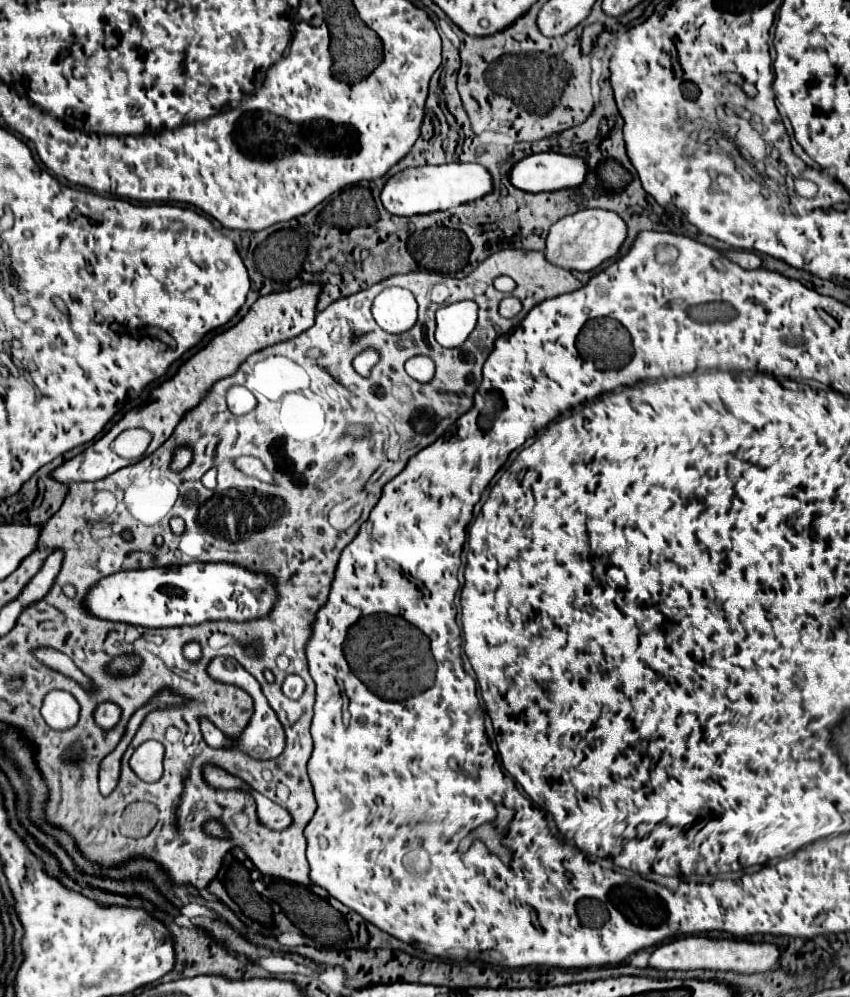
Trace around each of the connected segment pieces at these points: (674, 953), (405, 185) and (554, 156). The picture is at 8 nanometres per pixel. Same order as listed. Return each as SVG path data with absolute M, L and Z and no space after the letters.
M687 935L681 939L673 939L665 945L659 945L653 951L649 965L657 969L723 969L735 973L759 973L775 969L779 965L779 959L781 959L781 949L775 943Z
M447 163L447 165L427 165L413 167L393 175L383 191L381 203L391 215L417 215L417 213L433 213L445 211L475 199L481 199L493 191L493 177L489 169L479 163Z
M535 153L525 157L511 169L511 181L517 189L539 193L539 191L559 191L577 189L587 181L591 173L589 163L579 155L563 153Z

